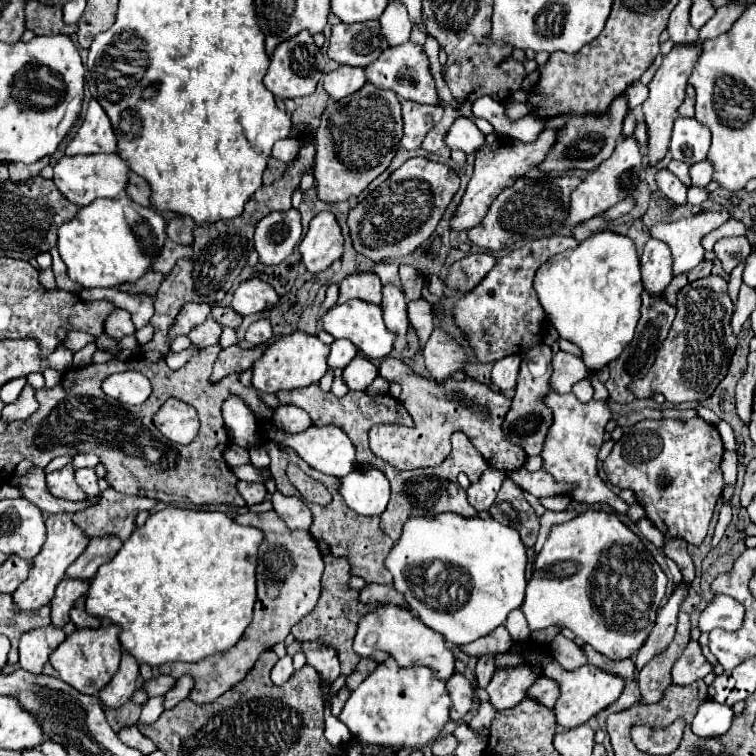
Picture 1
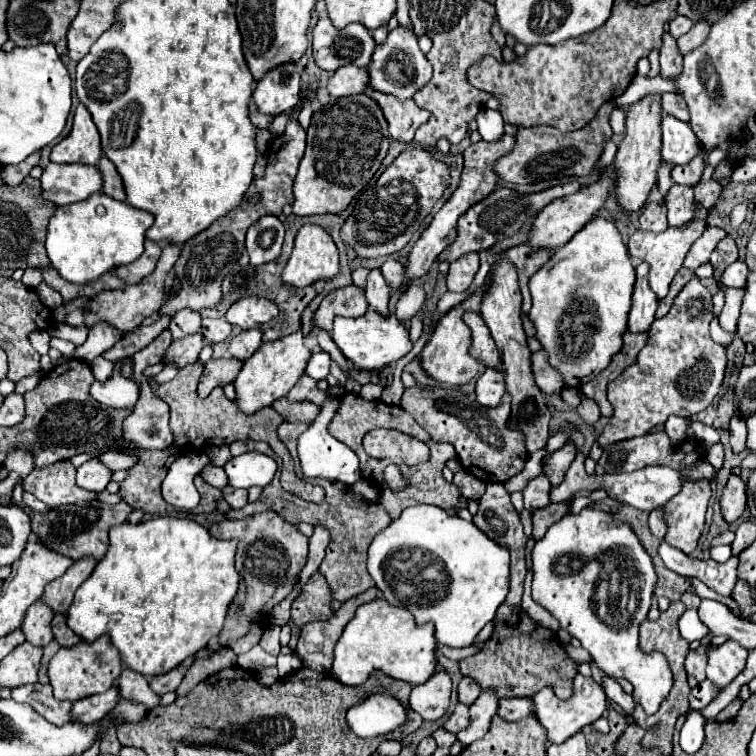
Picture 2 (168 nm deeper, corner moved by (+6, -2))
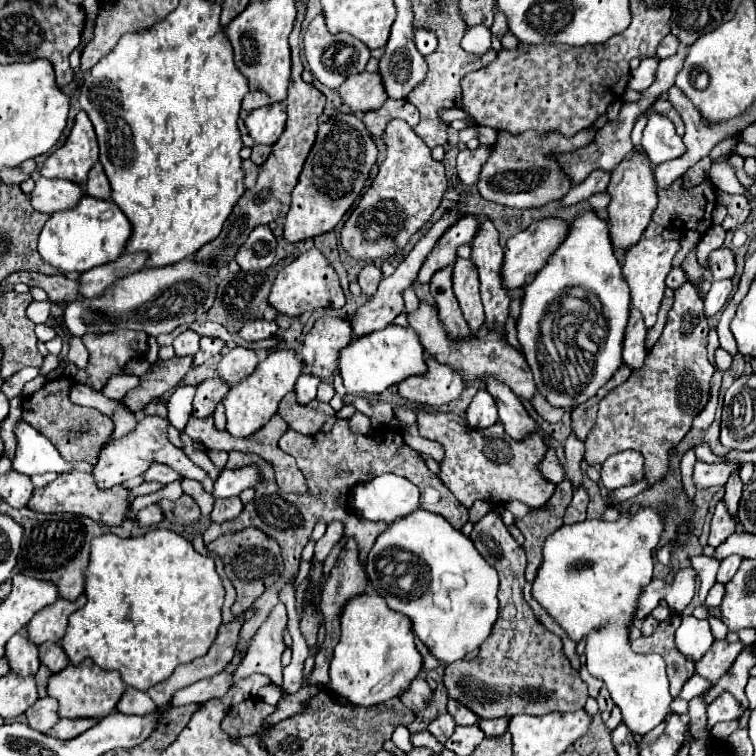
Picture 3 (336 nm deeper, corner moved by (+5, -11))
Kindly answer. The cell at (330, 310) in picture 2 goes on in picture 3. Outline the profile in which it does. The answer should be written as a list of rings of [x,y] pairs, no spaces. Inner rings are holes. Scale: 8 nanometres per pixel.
[[[318,318],[302,344],[302,358],[306,362],[304,372],[320,376],[322,380],[330,378],[332,372],[338,368],[340,350],[350,344],[350,340],[350,318]]]

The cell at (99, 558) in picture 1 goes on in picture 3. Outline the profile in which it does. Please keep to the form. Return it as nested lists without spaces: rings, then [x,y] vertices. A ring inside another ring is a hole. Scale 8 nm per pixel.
[[[80,594],[76,600],[58,598],[54,604],[42,608],[26,626],[30,640],[34,644],[60,642],[66,632],[66,626],[68,626],[68,616],[74,610],[82,608],[82,604],[86,604],[86,594]]]

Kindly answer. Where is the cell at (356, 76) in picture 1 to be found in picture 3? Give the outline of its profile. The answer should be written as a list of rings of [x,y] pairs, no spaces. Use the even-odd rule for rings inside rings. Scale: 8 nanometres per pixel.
[[[360,72],[350,76],[338,88],[338,94],[342,98],[342,104],[346,104],[352,112],[378,110],[378,106],[382,106],[388,98],[378,72]]]

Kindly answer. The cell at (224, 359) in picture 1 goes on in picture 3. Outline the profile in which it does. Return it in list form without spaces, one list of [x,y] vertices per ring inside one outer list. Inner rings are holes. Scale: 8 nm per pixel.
[[[210,378],[210,380],[204,380],[198,390],[196,390],[196,396],[194,396],[194,416],[196,418],[206,418],[214,412],[216,404],[228,394],[230,390],[230,384],[226,384],[226,380],[218,380],[218,378]]]

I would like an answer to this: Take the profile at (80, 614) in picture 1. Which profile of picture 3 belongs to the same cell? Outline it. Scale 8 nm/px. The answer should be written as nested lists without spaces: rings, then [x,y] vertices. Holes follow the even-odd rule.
[[[58,642],[40,644],[40,660],[42,660],[42,664],[46,664],[52,672],[60,672],[60,670],[64,670],[64,668],[70,664],[64,648],[62,648]]]

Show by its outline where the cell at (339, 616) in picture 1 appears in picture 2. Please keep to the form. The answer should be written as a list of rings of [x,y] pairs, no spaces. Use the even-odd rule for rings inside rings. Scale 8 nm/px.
[[[315,573],[311,579],[305,583],[301,595],[295,599],[291,607],[291,619],[303,627],[305,623],[319,621],[319,619],[329,619],[331,613],[331,591],[327,581]]]

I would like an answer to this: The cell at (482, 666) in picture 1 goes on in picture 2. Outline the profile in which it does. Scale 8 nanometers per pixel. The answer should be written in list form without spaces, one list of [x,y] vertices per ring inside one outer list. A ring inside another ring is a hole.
[[[463,677],[461,683],[459,683],[459,689],[457,689],[457,699],[465,705],[473,705],[475,699],[479,697],[481,693],[481,687],[477,683],[473,683],[473,679],[469,677]]]

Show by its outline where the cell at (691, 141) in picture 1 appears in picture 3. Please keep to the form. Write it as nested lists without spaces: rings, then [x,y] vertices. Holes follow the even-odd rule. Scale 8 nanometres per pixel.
[[[652,112],[648,116],[648,126],[642,136],[642,148],[644,152],[648,152],[648,158],[654,166],[680,158],[686,152],[686,146],[676,134],[674,124],[658,112]]]

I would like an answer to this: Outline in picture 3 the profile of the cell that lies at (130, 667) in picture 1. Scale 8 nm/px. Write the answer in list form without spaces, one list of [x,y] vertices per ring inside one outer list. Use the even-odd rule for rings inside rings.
[[[60,718],[58,724],[48,730],[50,736],[56,736],[56,738],[62,738],[62,740],[70,740],[70,738],[76,738],[78,734],[86,732],[88,728],[92,728],[98,720],[96,718]]]

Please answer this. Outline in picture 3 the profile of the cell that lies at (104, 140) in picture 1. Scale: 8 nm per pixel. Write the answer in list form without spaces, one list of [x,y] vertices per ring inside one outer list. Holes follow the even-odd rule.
[[[84,110],[78,112],[76,124],[62,148],[52,152],[42,168],[46,178],[66,178],[84,184],[88,172],[98,162],[98,142],[90,118]]]

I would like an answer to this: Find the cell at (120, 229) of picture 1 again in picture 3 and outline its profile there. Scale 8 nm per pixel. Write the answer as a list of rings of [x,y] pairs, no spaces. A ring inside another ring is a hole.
[[[84,196],[78,208],[52,214],[44,224],[38,240],[40,256],[62,274],[84,274],[96,266],[116,262],[132,236],[132,224],[122,210],[108,200]]]

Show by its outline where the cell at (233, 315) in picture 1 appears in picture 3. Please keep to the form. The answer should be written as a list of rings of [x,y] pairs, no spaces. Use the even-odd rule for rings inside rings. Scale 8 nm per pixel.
[[[202,336],[200,338],[200,350],[194,354],[194,366],[204,364],[208,358],[220,354],[224,348],[224,342],[220,338],[212,338],[212,336]]]

